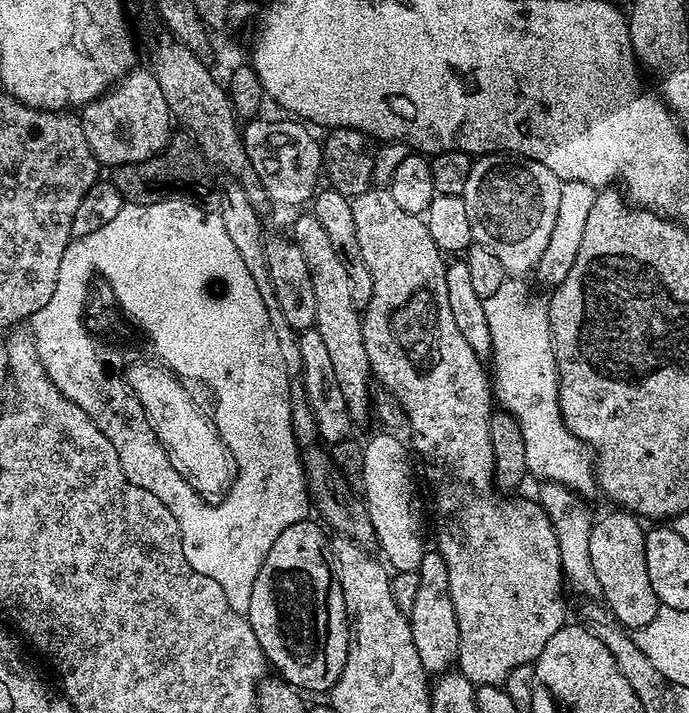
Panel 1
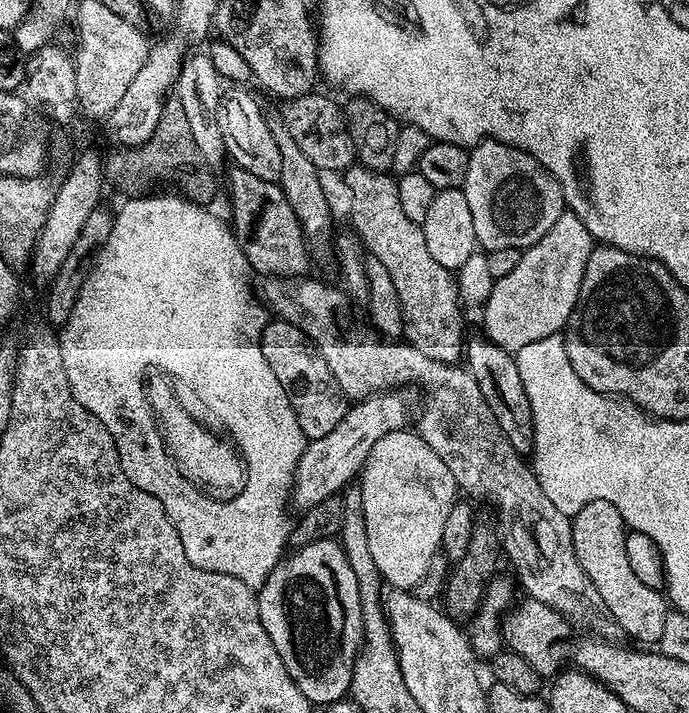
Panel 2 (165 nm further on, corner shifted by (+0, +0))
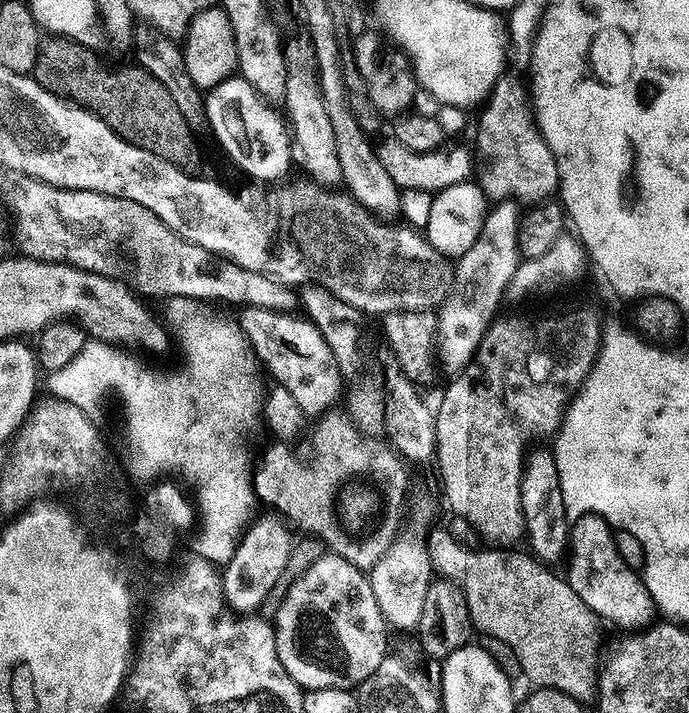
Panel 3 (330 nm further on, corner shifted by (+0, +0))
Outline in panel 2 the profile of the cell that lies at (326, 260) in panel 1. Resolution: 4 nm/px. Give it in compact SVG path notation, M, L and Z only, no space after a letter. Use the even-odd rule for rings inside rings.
M269 119L268 126L274 143L278 146L278 154L282 154L282 170L278 183L286 194L286 202L290 202L290 210L294 210L294 214L302 226L305 241L313 249L328 248L334 240L334 229L332 230L332 204L328 201L327 194L324 193L323 182L320 181L322 173L314 166L314 162L310 162L310 158L306 158L306 154L302 154L298 142L294 142L294 138L290 138L290 130L286 130L283 120Z

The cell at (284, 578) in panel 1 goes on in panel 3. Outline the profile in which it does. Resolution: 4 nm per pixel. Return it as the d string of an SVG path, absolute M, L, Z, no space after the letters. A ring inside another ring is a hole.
M326 554L290 586L284 595L284 601L275 609L274 627L276 629L276 649L278 658L294 678L301 689L321 692L331 688L359 689L364 681L382 666L385 656L389 655L388 631L389 625L378 606L378 598L374 598L372 581L366 575L365 569L356 568L346 558L335 554Z

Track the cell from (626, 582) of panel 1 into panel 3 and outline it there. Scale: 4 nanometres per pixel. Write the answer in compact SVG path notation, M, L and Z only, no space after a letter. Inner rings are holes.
M596 513L580 516L569 529L568 572L566 579L574 594L594 610L596 616L625 632L648 628L657 617L656 604L646 589L643 577L618 554L613 529Z

